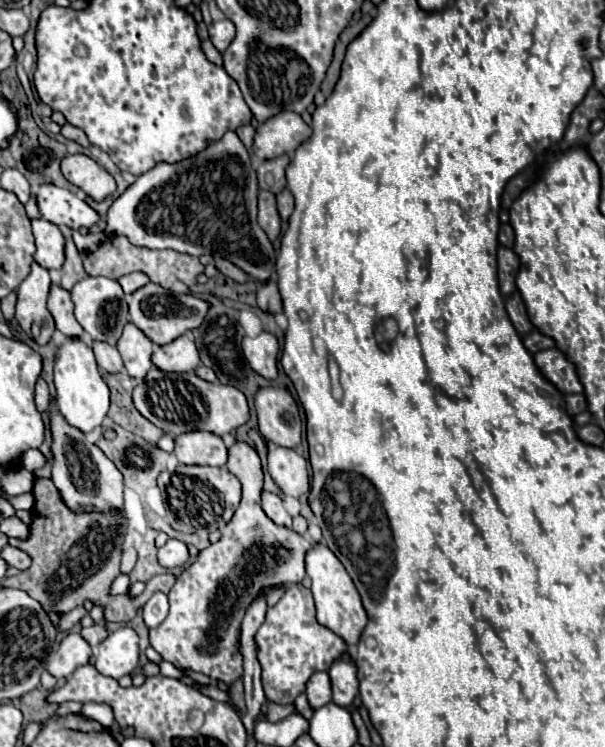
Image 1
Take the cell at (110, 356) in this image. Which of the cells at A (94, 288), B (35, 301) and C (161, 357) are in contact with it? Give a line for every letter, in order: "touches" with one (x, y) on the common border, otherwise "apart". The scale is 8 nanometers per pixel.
A: touches (103, 342)
B: apart
C: apart

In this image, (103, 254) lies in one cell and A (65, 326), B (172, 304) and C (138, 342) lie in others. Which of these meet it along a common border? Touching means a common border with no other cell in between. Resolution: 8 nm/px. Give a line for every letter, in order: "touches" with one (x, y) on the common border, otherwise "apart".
A: apart
B: touches (161, 285)
C: apart

